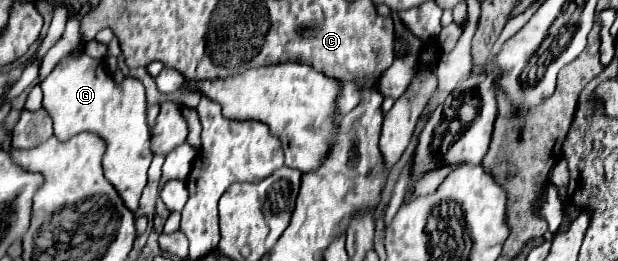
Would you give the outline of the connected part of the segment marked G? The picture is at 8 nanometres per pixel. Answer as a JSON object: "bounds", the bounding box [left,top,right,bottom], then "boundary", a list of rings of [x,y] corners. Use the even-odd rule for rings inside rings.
{"bounds":[40,54,154,212],"boundary":[[[82,54],[80,58],[62,58],[50,76],[42,80],[40,88],[44,92],[42,108],[50,114],[54,136],[58,140],[68,140],[80,132],[92,132],[104,138],[104,176],[122,196],[124,204],[136,212],[148,178],[146,172],[154,156],[150,150],[150,128],[146,122],[146,96],[142,82],[124,78],[122,84],[116,84],[100,60]]]}

